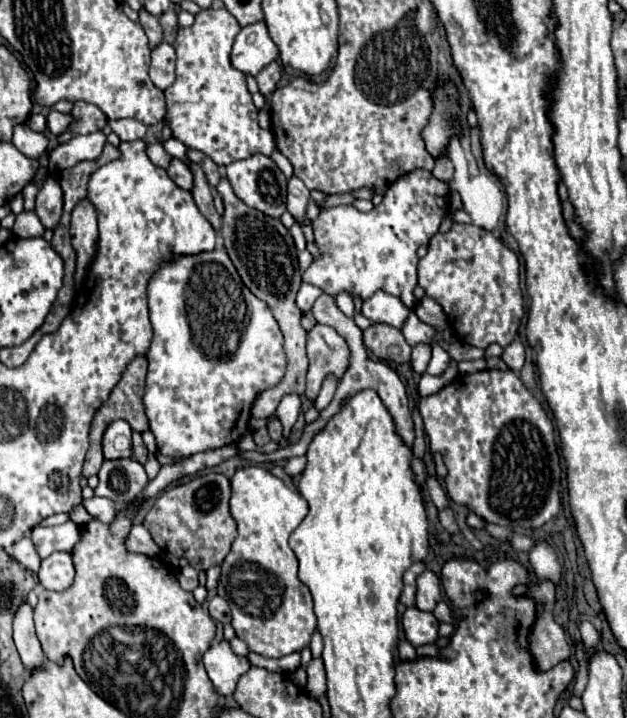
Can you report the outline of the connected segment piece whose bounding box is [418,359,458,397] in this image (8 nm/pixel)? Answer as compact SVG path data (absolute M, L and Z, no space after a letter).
M450 359L450 365L448 369L442 373L442 375L428 375L428 373L422 373L420 377L420 383L418 383L418 391L422 397L428 397L428 395L434 395L438 393L442 387L446 387L454 377L458 375L458 369L456 369L456 361Z

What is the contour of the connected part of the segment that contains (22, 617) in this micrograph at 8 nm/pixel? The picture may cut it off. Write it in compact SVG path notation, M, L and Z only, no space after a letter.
M28 603L20 605L16 617L14 617L14 643L20 653L20 659L24 663L24 669L28 673L34 673L44 665L44 653L40 647L40 641L34 633L34 611Z

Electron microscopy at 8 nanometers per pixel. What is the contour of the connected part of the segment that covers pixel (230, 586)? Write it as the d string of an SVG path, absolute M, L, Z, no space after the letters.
M258 465L238 469L230 487L230 515L238 525L238 537L222 563L218 595L228 601L236 637L246 641L250 651L276 659L300 653L316 631L316 617L312 595L296 575L298 559L288 547L288 537L306 517L308 503L298 491L288 489L282 479Z

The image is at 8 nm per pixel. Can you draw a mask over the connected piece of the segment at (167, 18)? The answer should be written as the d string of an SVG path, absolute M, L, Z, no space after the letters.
M168 9L166 13L162 13L160 17L160 25L162 25L162 29L164 29L164 41L168 41L168 43L174 43L174 37L176 37L176 33L178 33L178 17L176 17L176 11L174 9Z

